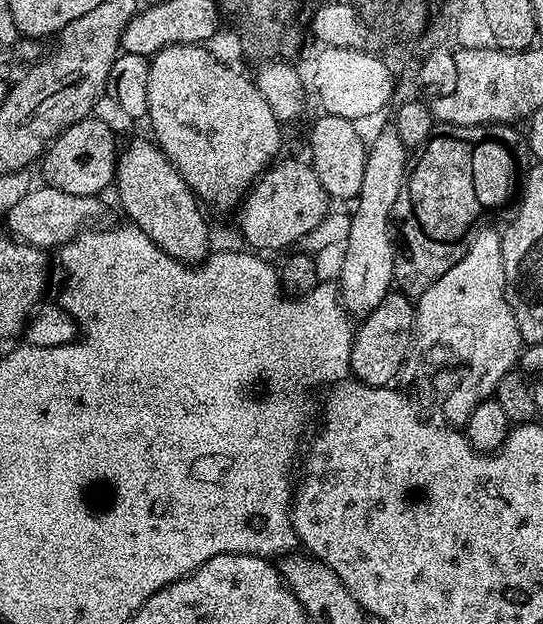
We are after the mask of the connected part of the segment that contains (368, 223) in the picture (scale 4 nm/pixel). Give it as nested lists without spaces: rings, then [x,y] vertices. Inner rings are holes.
[[[395,129],[381,131],[374,137],[373,143],[368,144],[365,156],[365,172],[363,173],[363,189],[359,189],[355,206],[351,211],[351,233],[348,243],[344,244],[345,256],[341,259],[341,283],[339,282],[339,294],[341,304],[353,317],[364,317],[376,309],[385,296],[390,294],[394,286],[393,281],[393,248],[394,240],[391,238],[391,212],[395,201],[401,192],[401,186],[405,184],[407,164],[410,162],[410,152],[399,141],[399,133]]]

